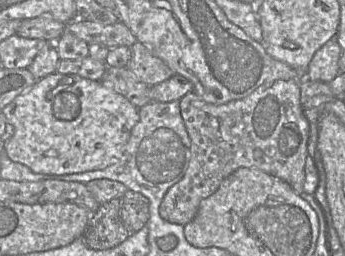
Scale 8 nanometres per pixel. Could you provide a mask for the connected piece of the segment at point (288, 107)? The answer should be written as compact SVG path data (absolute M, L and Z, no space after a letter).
M278 80L269 86L257 88L243 99L222 105L208 103L194 91L179 100L181 116L191 141L191 158L183 178L170 187L162 199L159 207L162 219L174 224L186 225L196 216L200 202L212 195L225 178L242 167L260 169L287 182L297 194L304 192L310 125L301 105L299 80Z

